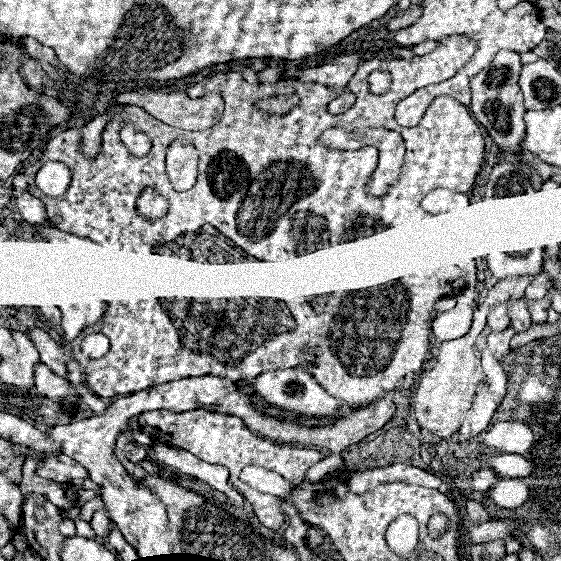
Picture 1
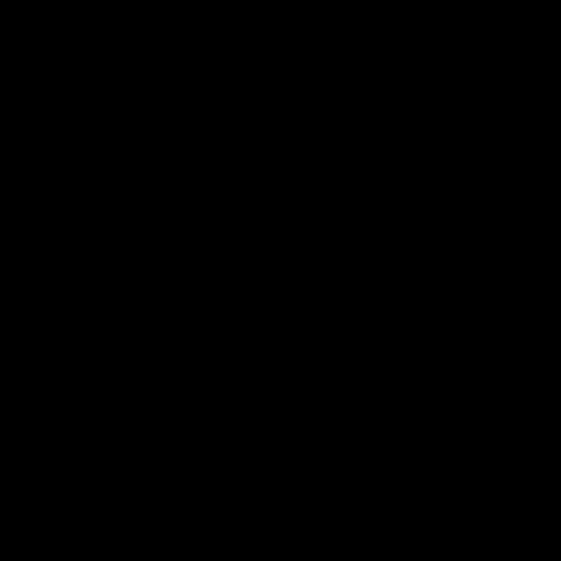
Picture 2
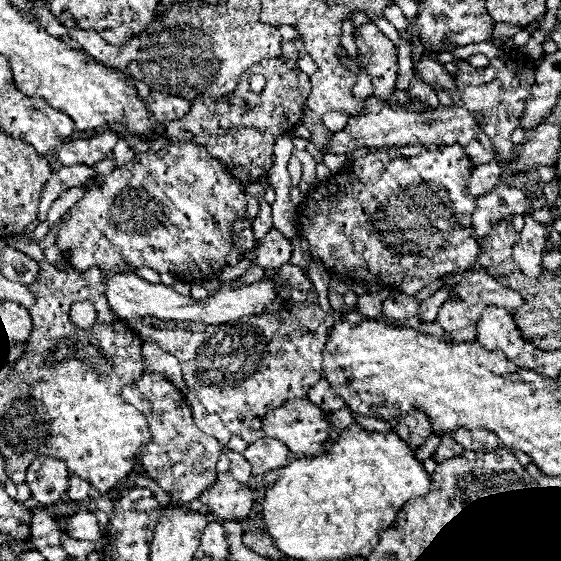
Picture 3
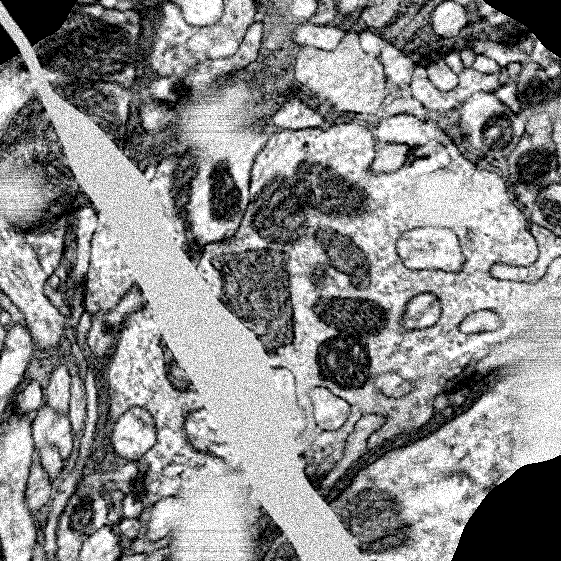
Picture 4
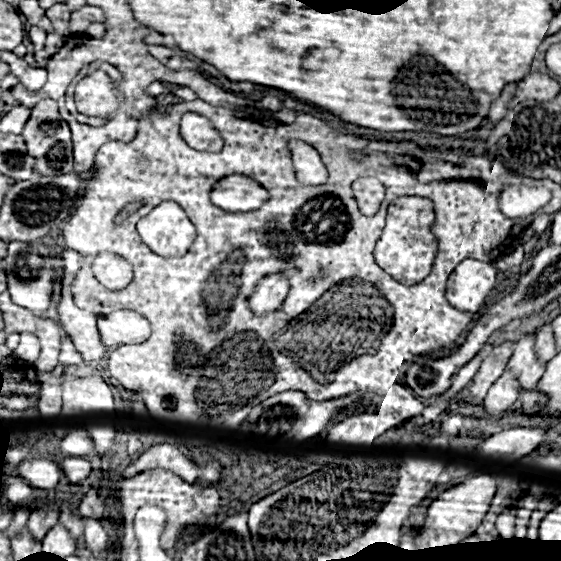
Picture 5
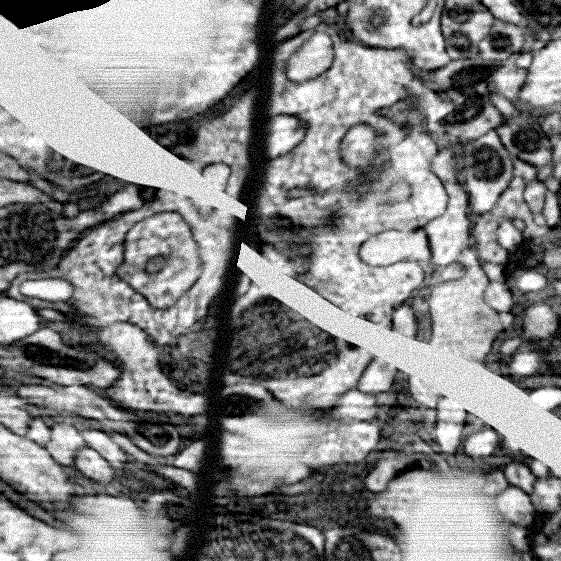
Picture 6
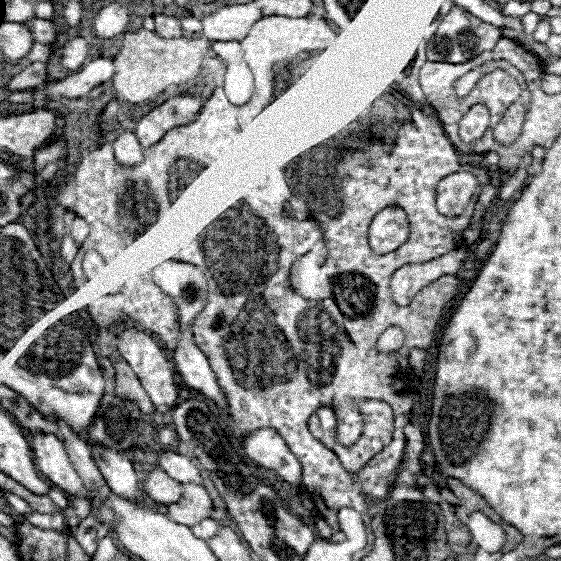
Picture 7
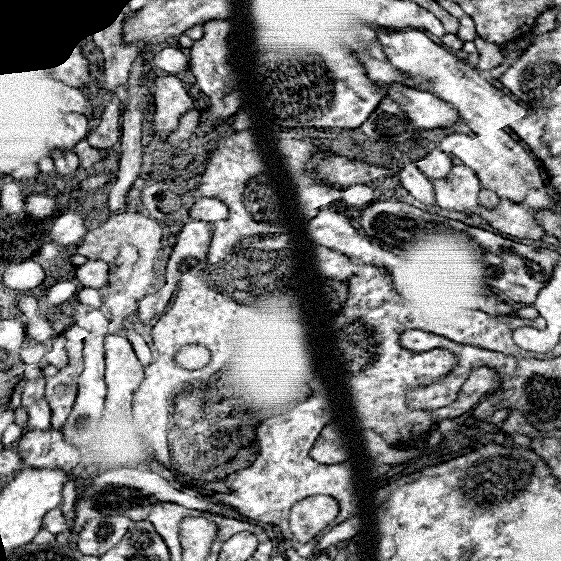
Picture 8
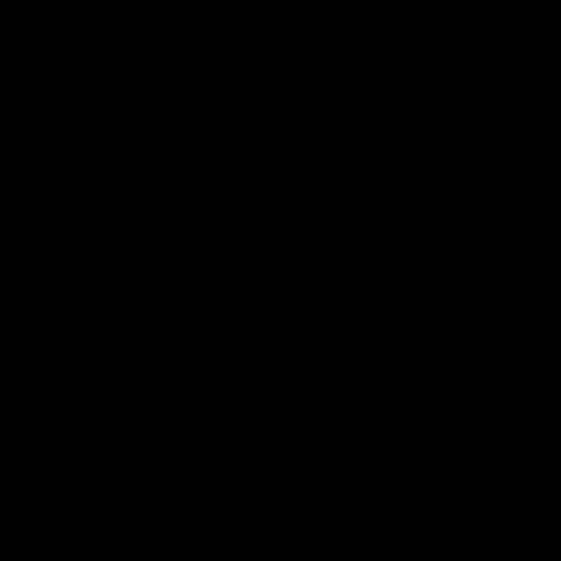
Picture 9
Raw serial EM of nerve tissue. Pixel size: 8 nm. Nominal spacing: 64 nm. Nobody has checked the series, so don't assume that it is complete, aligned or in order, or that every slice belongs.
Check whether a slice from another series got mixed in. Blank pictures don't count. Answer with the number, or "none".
3

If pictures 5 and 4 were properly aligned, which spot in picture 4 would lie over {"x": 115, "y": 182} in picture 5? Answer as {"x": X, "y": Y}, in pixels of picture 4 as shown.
{"x": 500, "y": 239}

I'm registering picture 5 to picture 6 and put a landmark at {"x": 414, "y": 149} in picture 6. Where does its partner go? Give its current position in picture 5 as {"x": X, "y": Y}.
{"x": 85, "y": 236}

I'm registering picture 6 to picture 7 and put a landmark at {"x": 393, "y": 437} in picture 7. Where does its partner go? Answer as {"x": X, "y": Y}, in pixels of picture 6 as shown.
{"x": 133, "y": 223}

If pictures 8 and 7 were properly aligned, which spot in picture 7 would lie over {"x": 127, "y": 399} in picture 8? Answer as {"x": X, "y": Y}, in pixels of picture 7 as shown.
{"x": 261, "y": 21}

